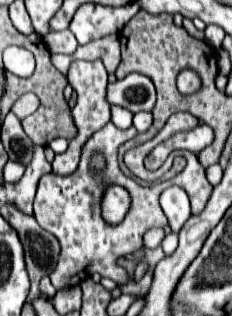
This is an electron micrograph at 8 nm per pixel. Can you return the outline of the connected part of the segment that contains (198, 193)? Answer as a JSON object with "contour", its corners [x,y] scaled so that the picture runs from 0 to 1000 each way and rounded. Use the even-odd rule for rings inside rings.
{"contour":[[[470,389],[461,402],[427,408],[418,421],[401,421],[375,440],[375,453],[349,472],[349,516],[306,554],[263,560],[237,547],[203,547],[177,560],[159,623],[151,623],[151,693],[194,731],[237,744],[263,769],[254,826],[211,870],[237,915],[315,908],[315,902],[349,896],[366,877],[392,877],[401,864],[427,864],[435,877],[470,877],[504,902],[539,902],[547,864],[522,845],[504,845],[504,820],[608,788],[616,782],[616,737],[634,725],[720,712],[720,687],[703,680],[703,668],[685,655],[685,617],[728,585],[772,585],[806,604],[806,617],[823,630],[823,674],[832,680],[849,680],[884,661],[918,585],[892,573],[884,535],[866,528],[866,516],[849,509],[849,497],[823,478],[789,478],[789,491],[806,503],[806,528],[737,573],[703,573],[703,579],[677,579],[651,592],[608,592],[573,566],[539,560],[504,522],[504,465],[573,434],[582,434],[582,402],[556,402],[530,415],[530,408],[504,408],[487,389]],[[401,478],[444,478],[444,491],[461,503],[453,573],[539,592],[565,617],[565,655],[513,712],[461,712],[435,687],[444,573],[418,566],[384,535],[384,503],[392,503]]]}

